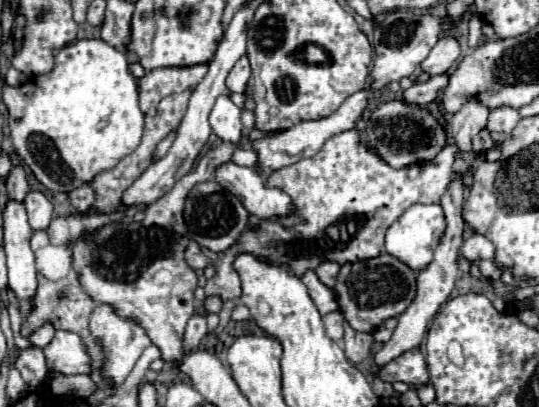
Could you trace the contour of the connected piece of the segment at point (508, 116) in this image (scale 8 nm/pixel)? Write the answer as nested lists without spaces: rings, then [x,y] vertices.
[[[498,107],[498,109],[490,111],[486,129],[488,131],[496,131],[496,133],[510,133],[518,125],[520,119],[522,117],[518,115],[516,109],[512,109],[512,107]]]

